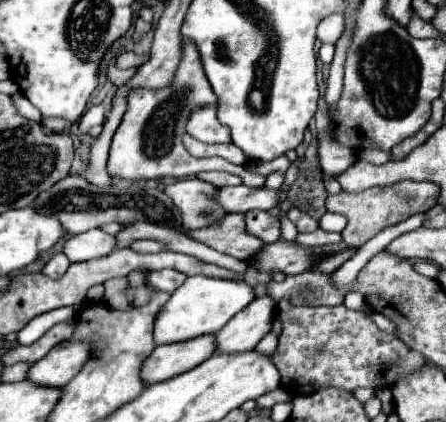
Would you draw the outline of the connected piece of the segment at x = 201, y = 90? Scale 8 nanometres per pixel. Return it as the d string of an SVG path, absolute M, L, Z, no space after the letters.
M183 39L183 59L181 65L175 73L175 79L171 85L149 91L149 89L137 89L129 95L127 99L127 111L123 115L121 125L117 127L107 159L107 171L111 179L125 179L125 181L147 181L147 179L163 179L163 177L195 177L201 171L227 171L243 177L243 183L249 187L261 187L265 185L265 177L249 173L241 165L231 165L229 161L221 157L211 157L211 159L197 159L191 157L183 143L181 137L185 133L185 123L191 115L193 109L199 105L211 105L215 103L217 97L203 73L201 67L201 57L197 49L191 45L191 41Z

